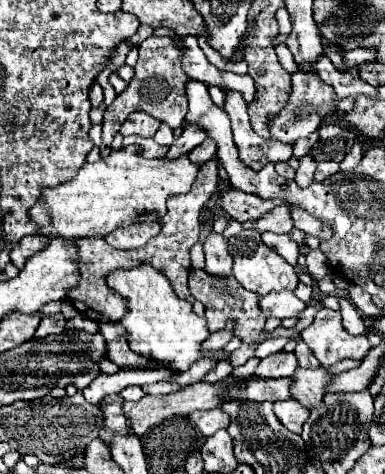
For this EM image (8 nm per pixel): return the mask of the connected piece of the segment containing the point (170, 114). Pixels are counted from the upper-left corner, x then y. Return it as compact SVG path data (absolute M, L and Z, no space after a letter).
M151 35L139 45L139 59L135 65L135 77L127 85L123 93L117 95L117 99L111 103L111 107L105 109L103 117L103 143L101 143L101 159L111 153L111 141L115 133L121 129L123 121L133 111L147 111L159 121L165 121L171 129L183 127L185 115L187 115L187 95L185 95L185 83L187 75L181 69L179 63L179 51L177 45L169 37L155 37Z

